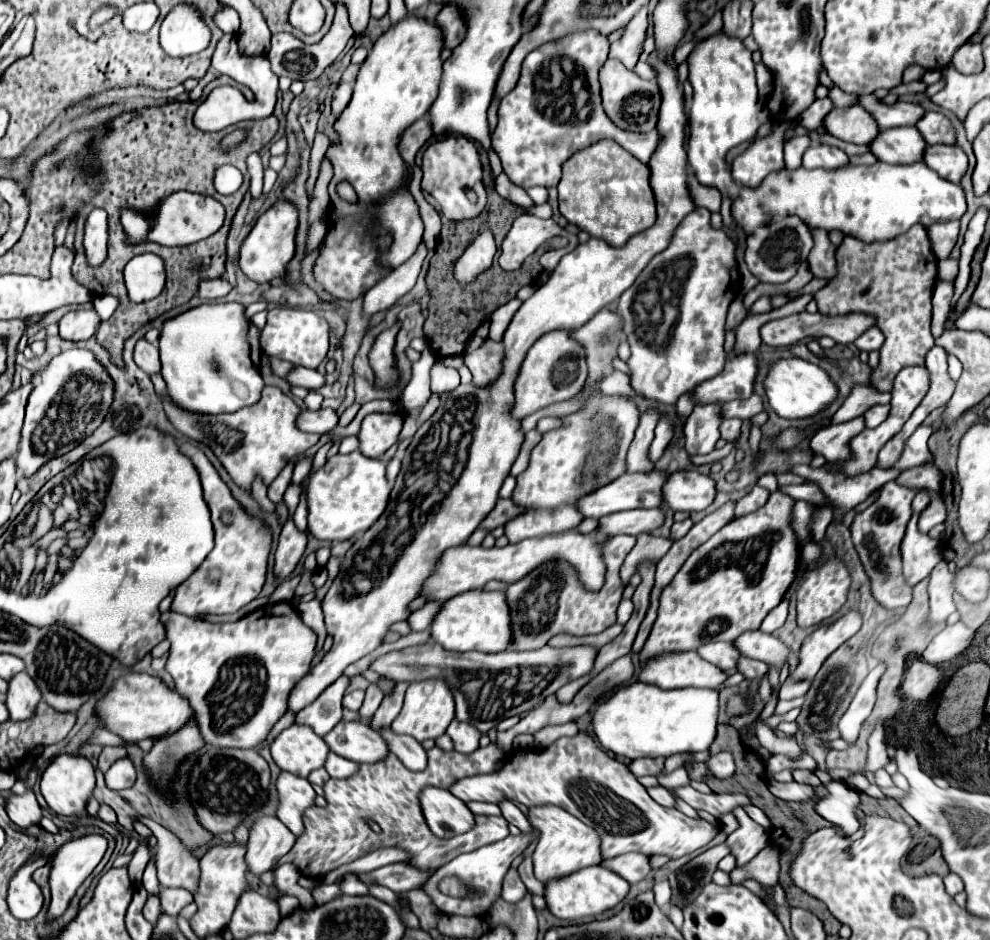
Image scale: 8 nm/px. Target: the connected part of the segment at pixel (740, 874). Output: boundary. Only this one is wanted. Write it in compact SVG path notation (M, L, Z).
M766 846L756 854L756 858L752 858L752 862L748 862L748 866L744 866L744 870L734 868L730 872L732 884L742 884L746 880L756 880L764 886L778 884L778 856L780 852L776 846Z

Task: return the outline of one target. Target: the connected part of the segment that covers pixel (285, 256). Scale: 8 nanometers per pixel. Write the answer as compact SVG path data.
M278 200L268 208L244 240L240 248L240 268L256 282L270 282L272 278L282 278L286 274L288 262L296 252L296 230L298 230L298 208L290 200Z

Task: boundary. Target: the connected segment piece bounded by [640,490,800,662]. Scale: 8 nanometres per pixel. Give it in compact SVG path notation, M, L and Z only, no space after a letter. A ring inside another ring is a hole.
M776 490L766 506L760 510L736 518L730 524L726 524L722 530L718 530L708 542L698 546L690 558L684 562L684 566L678 570L678 574L672 578L668 586L664 586L660 594L660 606L658 606L658 618L652 626L652 632L640 652L640 662L664 654L664 652L684 652L684 650L696 650L700 644L722 640L730 642L736 636L740 636L746 630L760 628L766 614L776 608L788 590L790 582L794 580L796 568L798 568L798 544L796 534L790 528L792 518L792 506L794 500L780 490Z

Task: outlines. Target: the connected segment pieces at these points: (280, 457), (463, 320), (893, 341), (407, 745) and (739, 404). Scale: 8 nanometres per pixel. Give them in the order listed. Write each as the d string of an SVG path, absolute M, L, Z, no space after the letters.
M274 386L264 388L258 404L242 408L232 414L214 414L214 416L188 414L186 410L174 406L168 398L164 398L164 410L176 430L180 430L182 434L186 434L196 442L210 446L224 464L224 468L228 470L228 474L234 478L234 482L244 488L252 484L254 472L262 476L264 484L270 484L288 464L290 458L308 450L320 440L320 436L306 434L296 428L294 422L300 412L298 406L290 396L286 396L280 388Z
M442 218L442 228L440 232L438 246L436 246L436 254L430 260L430 268L426 274L426 286L430 290L430 302L428 302L428 318L426 318L426 340L430 350L440 358L448 358L448 356L460 356L466 350L468 340L472 338L474 330L476 330L476 322L478 318L482 318L482 314L490 314L494 308L506 304L508 300L512 300L516 296L516 292L526 286L526 284L534 284L536 278L542 272L542 266L539 263L539 257L542 253L552 249L553 246L565 247L568 240L564 237L555 237L545 244L541 245L538 250L528 260L522 264L520 270L516 272L504 272L498 263L501 254L499 250L494 258L492 266L484 273L480 274L470 286L460 286L454 278L452 272L452 262L454 265L457 259L462 255L465 248L472 242L466 238L472 237L474 234L468 233L468 226L472 224L482 224L480 218L474 220L464 220L454 222Z
M916 224L912 226L912 230L908 230L908 234L902 234L892 242L882 244L864 244L856 238L844 238L842 244L836 248L836 266L838 274L814 294L818 312L828 316L844 316L852 312L874 316L876 326L882 330L886 340L880 348L880 366L874 370L870 384L882 392L890 392L896 374L906 366L922 366L928 350L934 346L934 338L930 332L930 296L938 280L938 260L930 248L928 232L924 226Z
M384 726L378 730L378 734L388 742L388 750L394 752L400 762L412 770L412 772L422 772L428 764L428 758L426 758L426 750L422 748L420 742L408 738L408 736L400 736L400 734L392 734L390 726Z
M752 394L748 400L736 400L736 402L726 402L722 408L720 408L720 414L722 418L740 418L740 420L746 420L754 414L762 412L762 400L760 396Z

